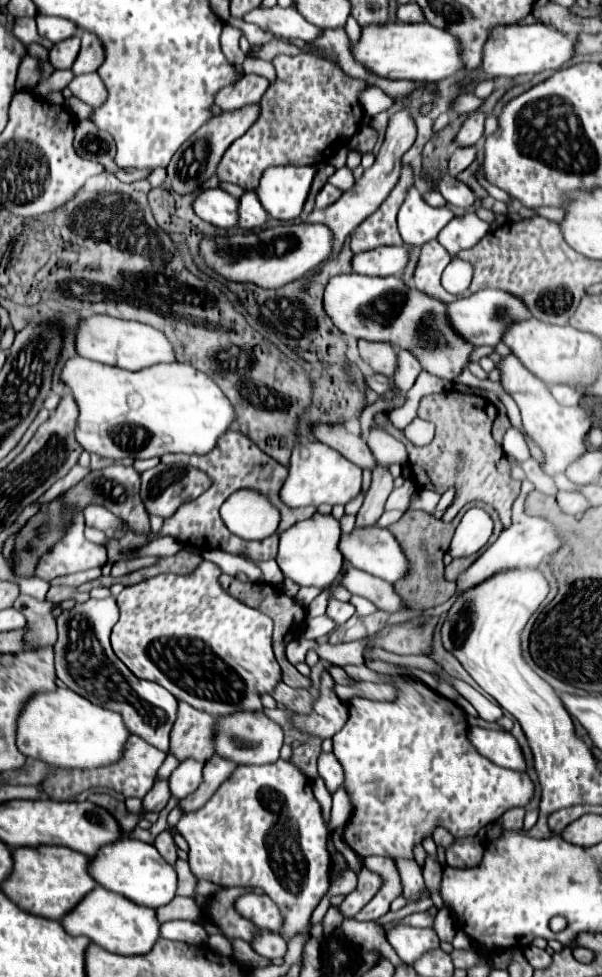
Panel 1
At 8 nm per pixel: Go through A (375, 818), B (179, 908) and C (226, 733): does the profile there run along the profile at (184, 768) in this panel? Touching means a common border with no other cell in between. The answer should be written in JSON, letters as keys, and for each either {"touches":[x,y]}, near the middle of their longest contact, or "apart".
{"A":"apart","B":"apart","C":"apart"}

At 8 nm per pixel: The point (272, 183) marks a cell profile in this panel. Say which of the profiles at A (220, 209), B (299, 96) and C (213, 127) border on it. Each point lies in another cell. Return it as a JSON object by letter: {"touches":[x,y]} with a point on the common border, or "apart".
{"A":"apart","B":{"touches":[280,165]},"C":"apart"}

